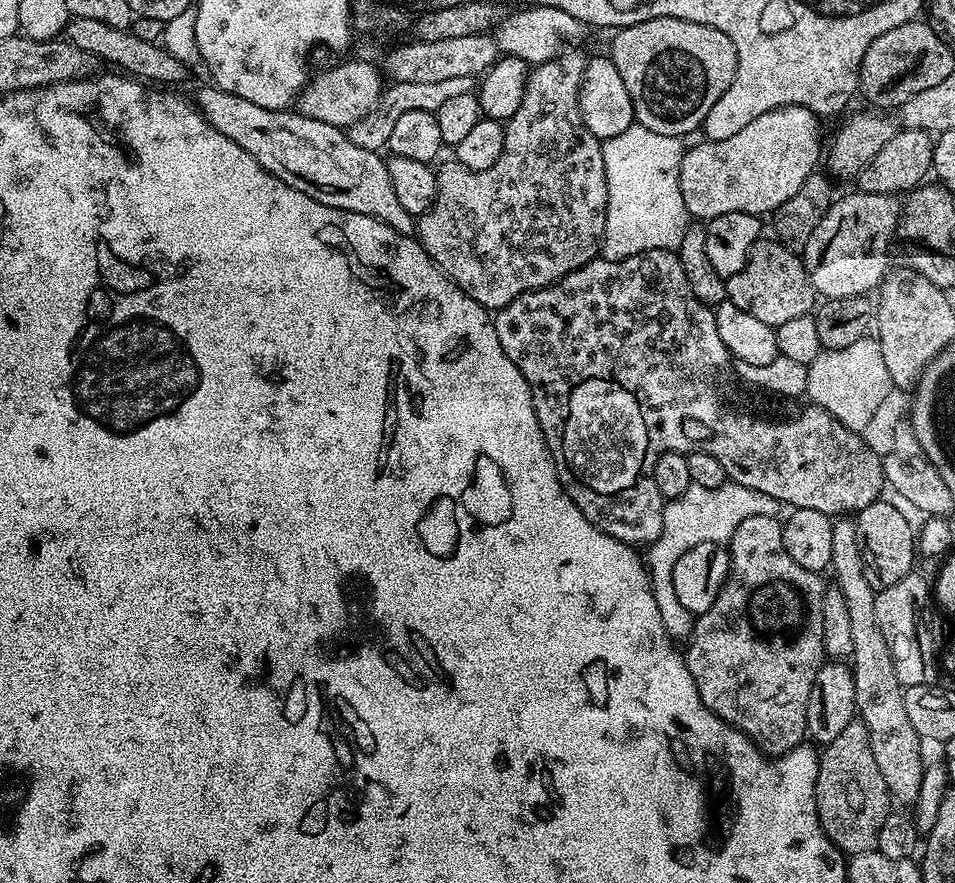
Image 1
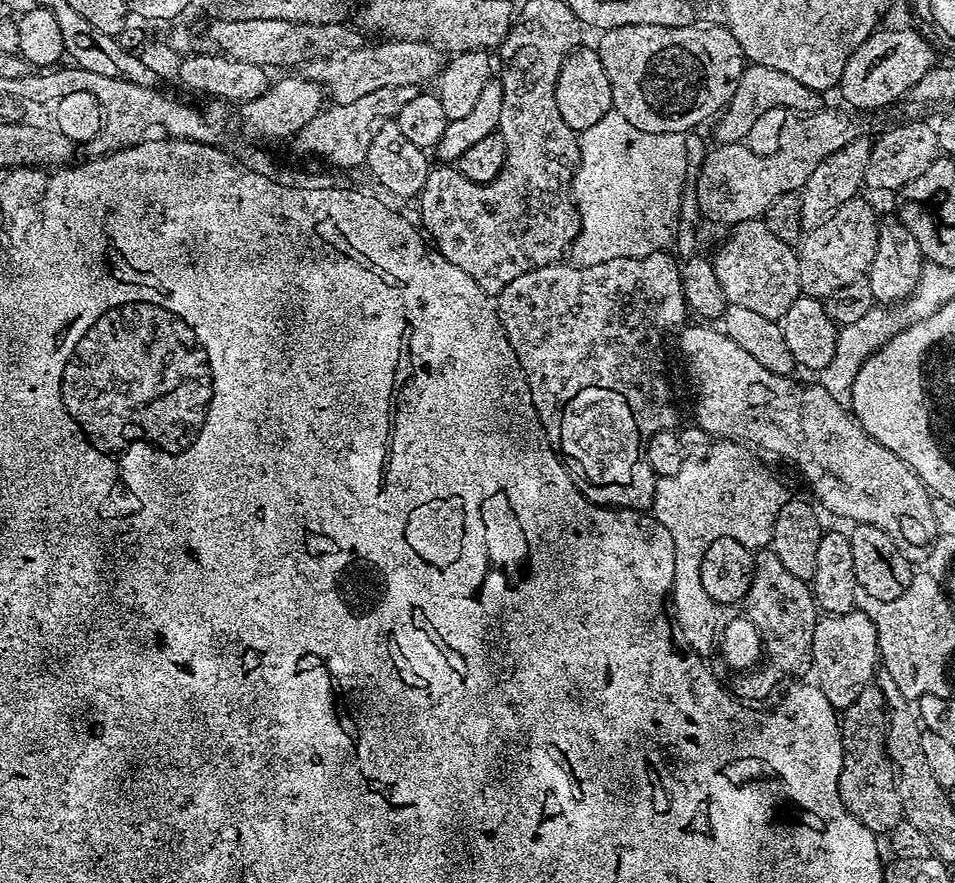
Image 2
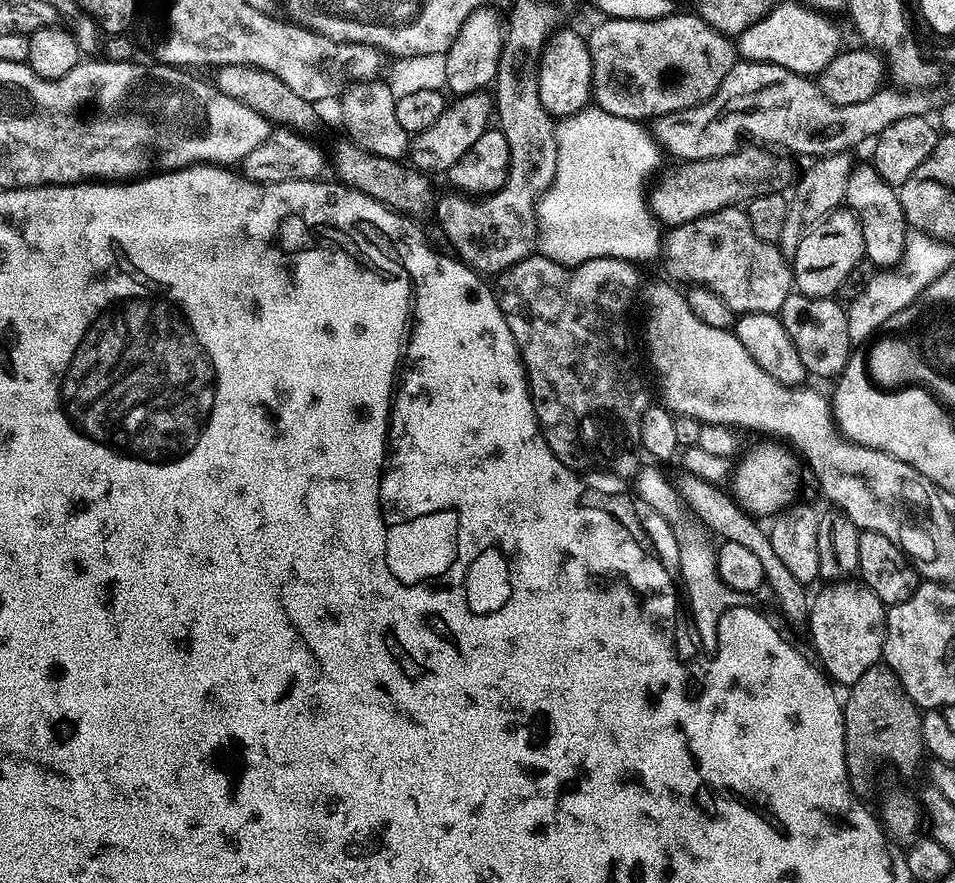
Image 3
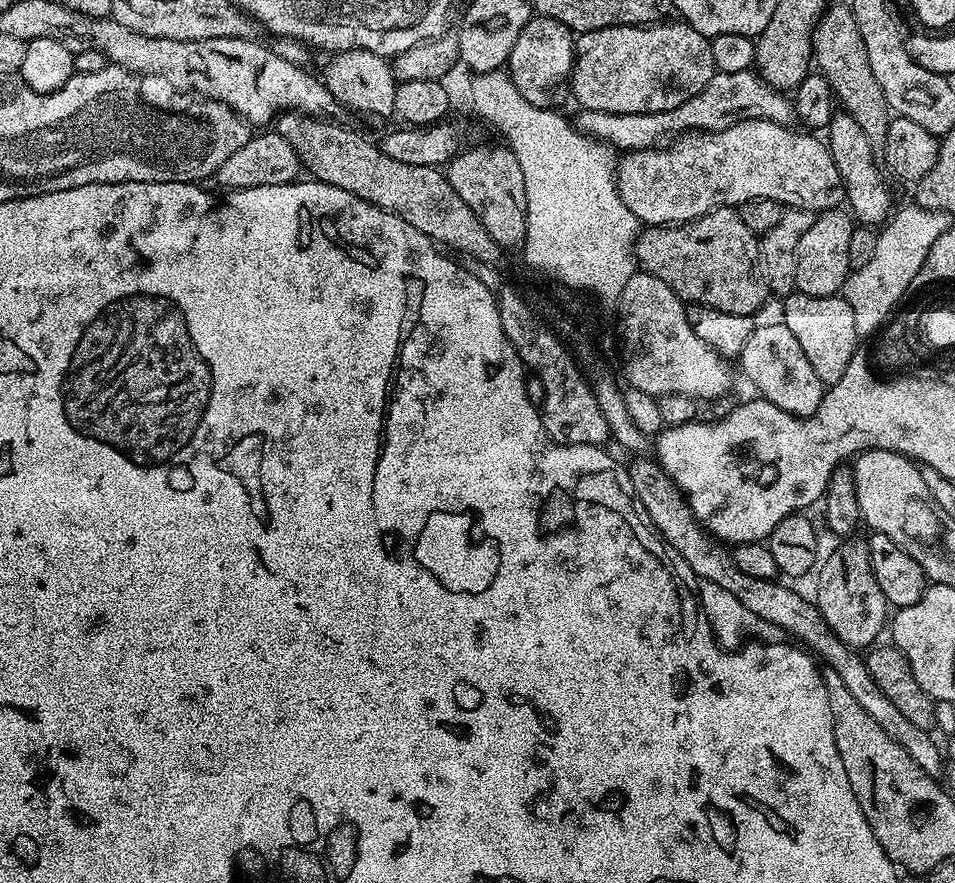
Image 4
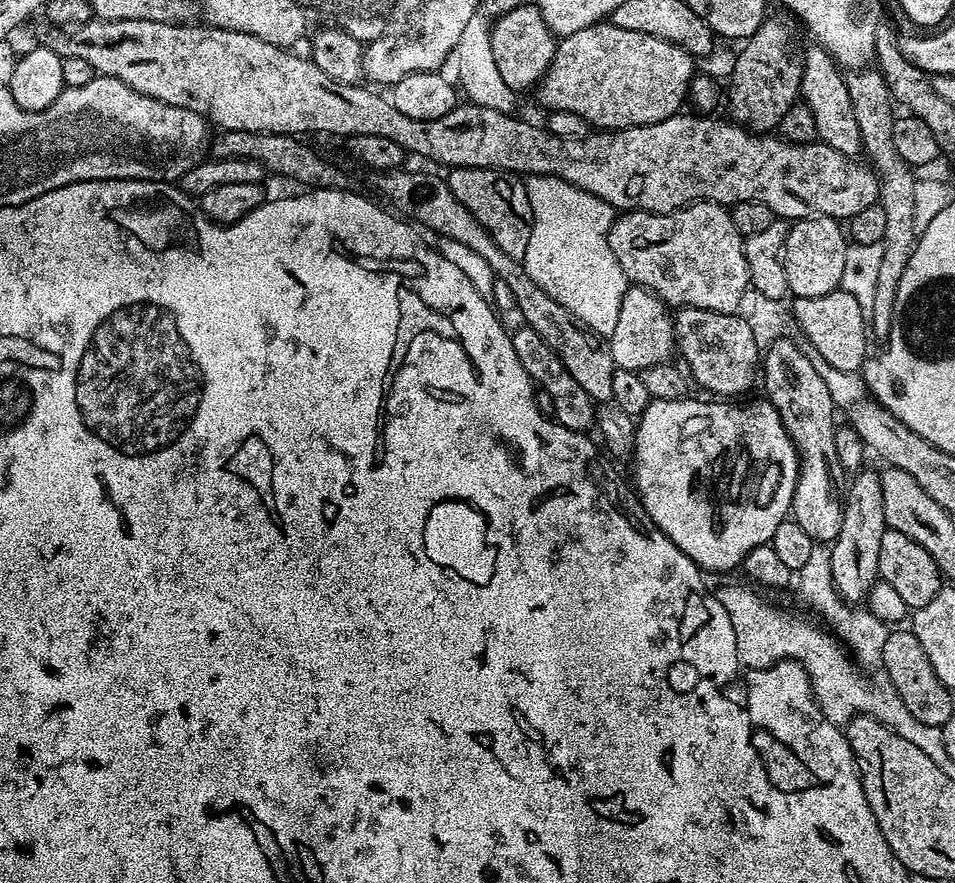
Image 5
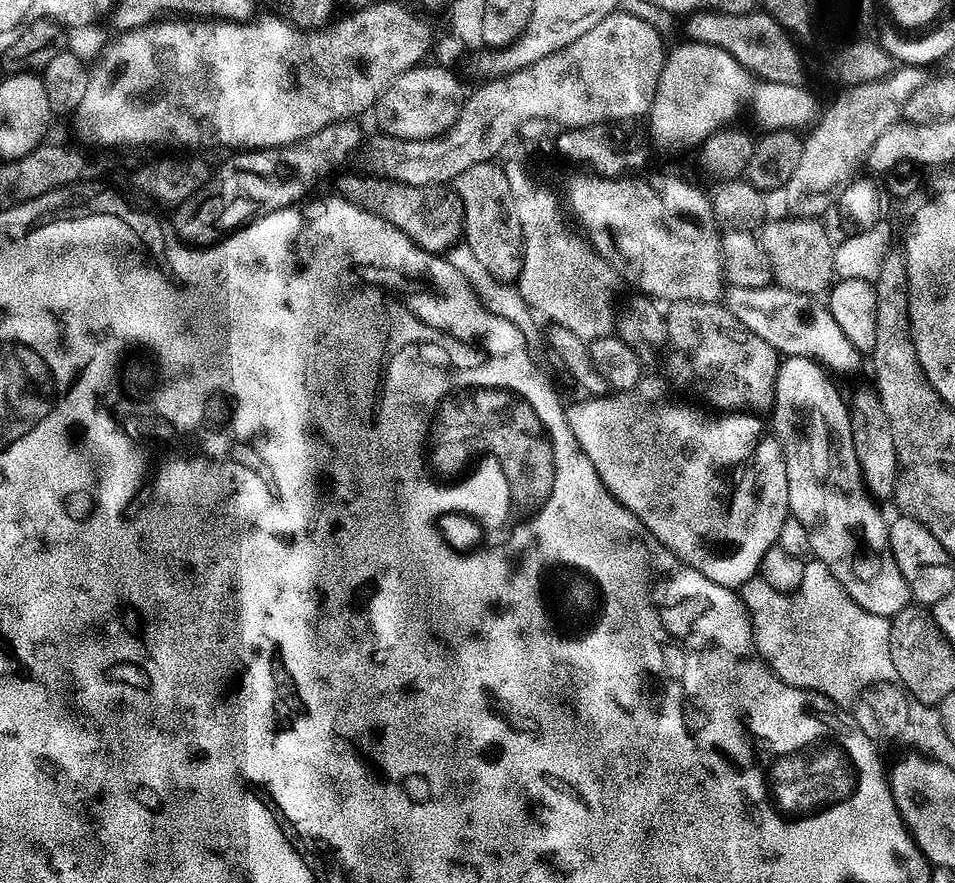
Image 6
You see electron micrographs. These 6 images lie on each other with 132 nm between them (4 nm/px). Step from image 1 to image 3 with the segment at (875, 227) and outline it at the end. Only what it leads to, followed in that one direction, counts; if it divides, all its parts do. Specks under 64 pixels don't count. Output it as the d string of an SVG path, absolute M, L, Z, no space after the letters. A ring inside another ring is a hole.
M837 210L808 231L798 242L798 250L790 257L795 291L803 296L835 297L846 282L850 270L861 267L864 255L862 226L855 212Z

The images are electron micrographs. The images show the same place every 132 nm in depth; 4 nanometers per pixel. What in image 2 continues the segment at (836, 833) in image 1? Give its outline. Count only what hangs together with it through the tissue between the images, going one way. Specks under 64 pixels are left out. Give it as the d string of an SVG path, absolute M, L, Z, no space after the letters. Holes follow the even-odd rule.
M869 686L850 702L839 713L840 733L842 734L842 770L838 778L838 794L850 814L862 822L870 831L877 834L886 834L897 824L899 820L904 819L902 802L898 798L896 781L892 770L892 761L888 759L888 751L884 745L886 730L888 729L888 714L884 703L884 695L880 693L879 687Z

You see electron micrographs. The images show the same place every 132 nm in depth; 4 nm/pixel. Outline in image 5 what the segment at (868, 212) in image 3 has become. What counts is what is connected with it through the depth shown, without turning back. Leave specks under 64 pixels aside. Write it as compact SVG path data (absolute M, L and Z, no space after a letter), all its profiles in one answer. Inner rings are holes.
M812 46L809 52L805 51L802 59L804 73L800 79L800 96L814 114L817 137L841 152L845 158L856 158L856 155L861 155L862 152L858 118L854 118L854 106L850 90L844 81L845 73L840 72L841 65L819 46Z

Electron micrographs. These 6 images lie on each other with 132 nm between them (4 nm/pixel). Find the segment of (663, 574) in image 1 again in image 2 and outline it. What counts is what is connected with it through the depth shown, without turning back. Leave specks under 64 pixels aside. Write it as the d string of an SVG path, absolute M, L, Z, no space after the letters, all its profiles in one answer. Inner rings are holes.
M740 442L713 443L704 458L685 459L678 474L659 477L654 486L651 515L670 530L670 542L674 542L674 582L670 593L674 628L677 633L684 632L683 643L701 658L711 654L721 623L721 609L702 590L700 581L700 563L706 546L726 535L741 539L740 520L771 521L790 499L787 486L766 465L759 464L752 452L751 447Z

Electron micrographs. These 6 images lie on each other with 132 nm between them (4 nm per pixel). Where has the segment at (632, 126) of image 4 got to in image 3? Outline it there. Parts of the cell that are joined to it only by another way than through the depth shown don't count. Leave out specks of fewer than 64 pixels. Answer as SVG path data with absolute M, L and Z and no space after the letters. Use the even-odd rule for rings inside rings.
M750 60L747 62L738 62L730 70L730 74L726 74L726 78L722 78L722 86L718 86L718 90L708 99L706 102L702 102L698 106L693 108L687 108L681 112L671 112L665 116L657 116L655 120L650 124L650 135L657 145L665 153L668 152L672 156L677 156L675 159L680 162L687 162L689 160L709 160L710 158L718 158L719 156L725 156L731 152L736 151L741 147L744 135L753 136L753 141L763 142L765 145L773 146L772 144L781 144L784 148L789 148L792 152L797 152L800 156L812 156L808 158L819 158L821 156L833 156L839 152L848 152L859 146L863 140L871 141L873 138L882 134L882 130L886 130L886 126L894 126L894 122L899 122L901 118L907 116L928 116L931 113L932 100L927 91L924 90L901 90L895 86L881 86L877 92L870 98L866 98L866 102L854 102L854 106L838 106L834 102L830 102L824 95L821 94L819 87L809 77L799 76L797 72L791 72L788 68L783 68L777 64L764 64L760 60Z

